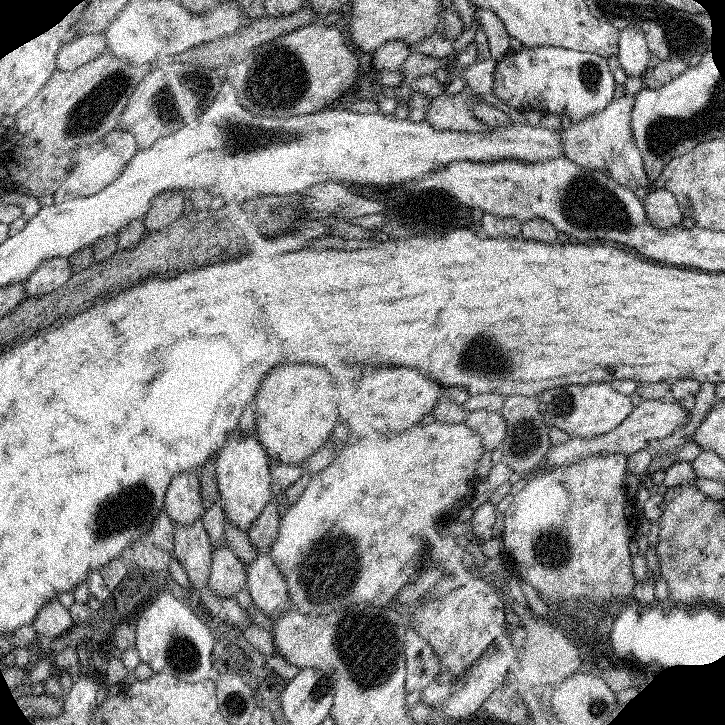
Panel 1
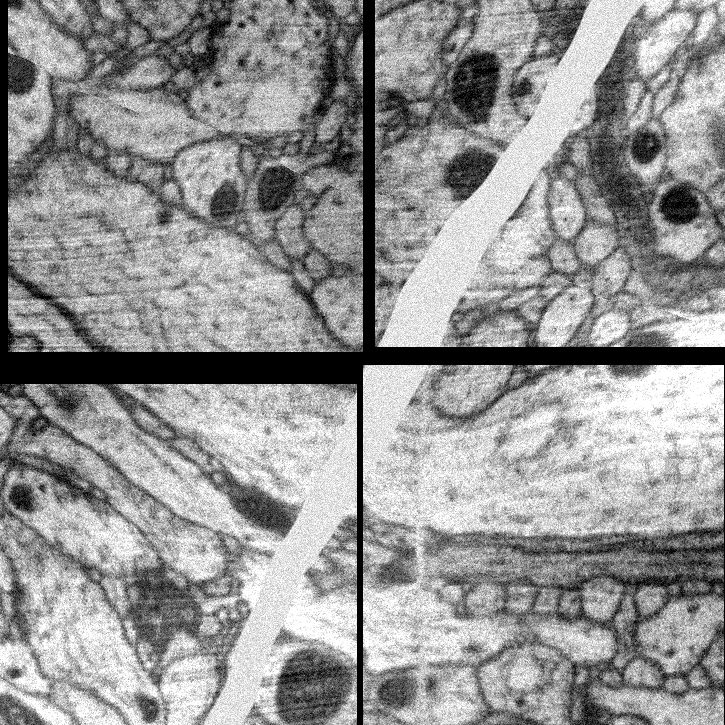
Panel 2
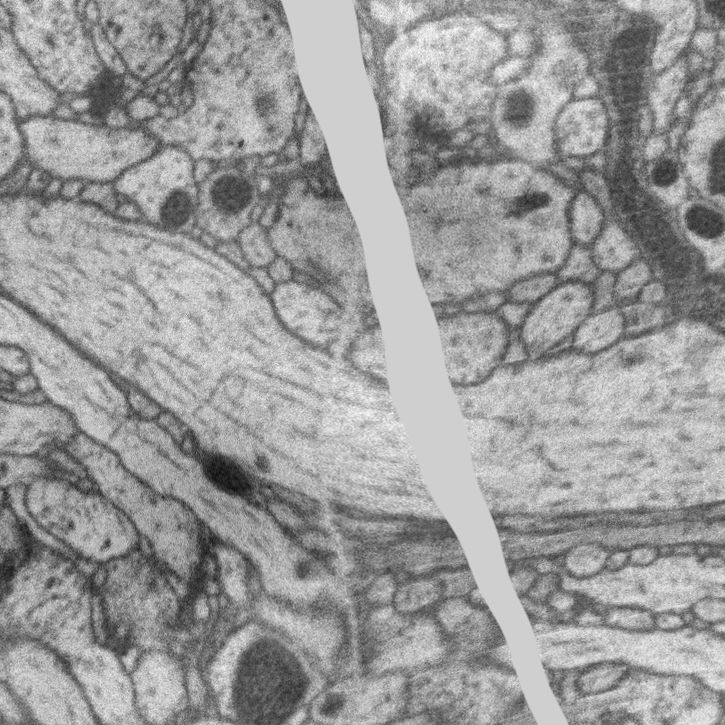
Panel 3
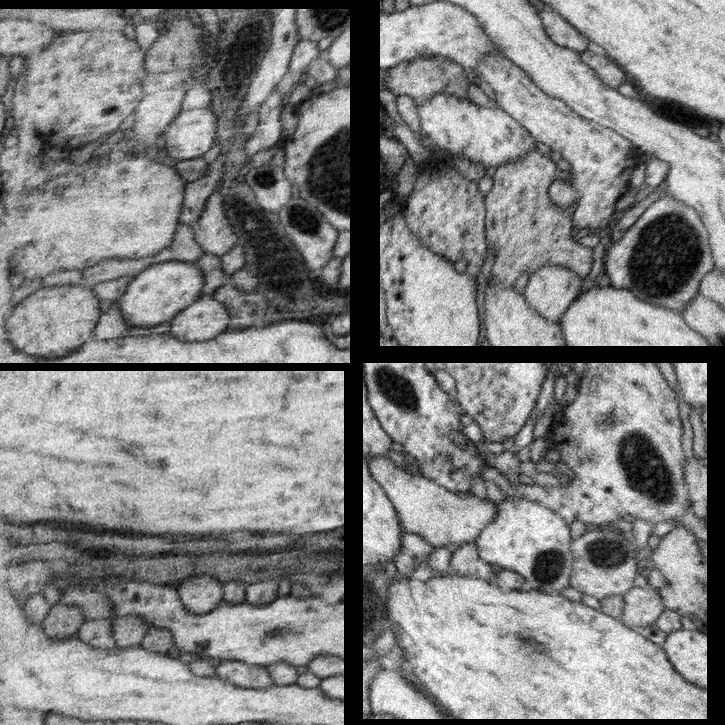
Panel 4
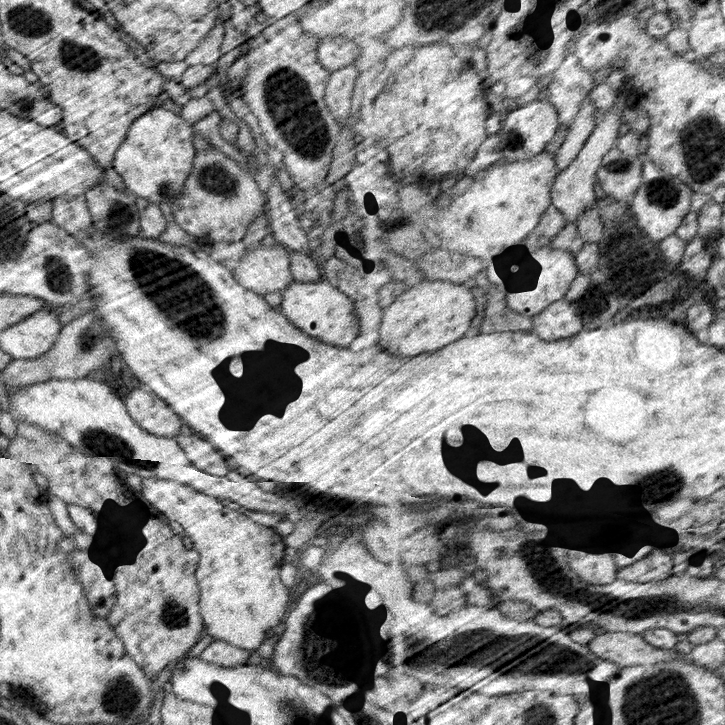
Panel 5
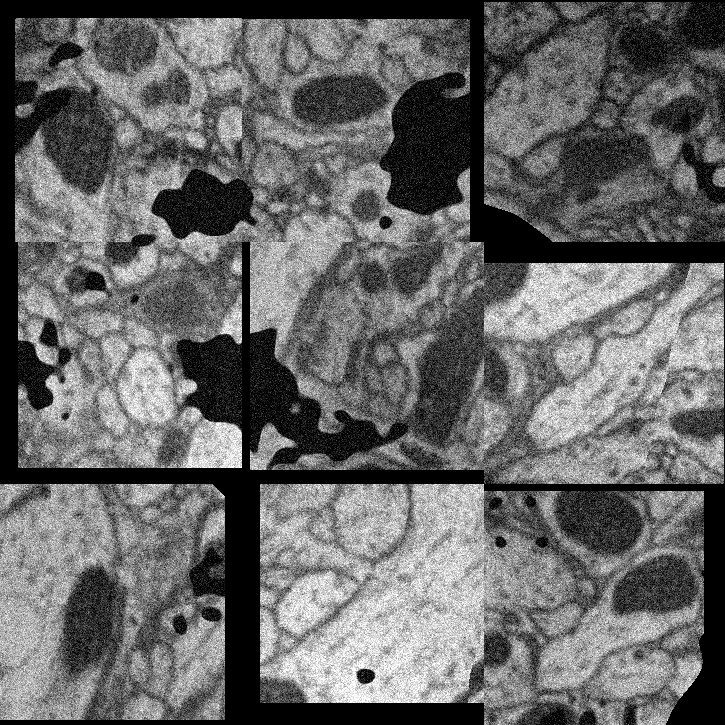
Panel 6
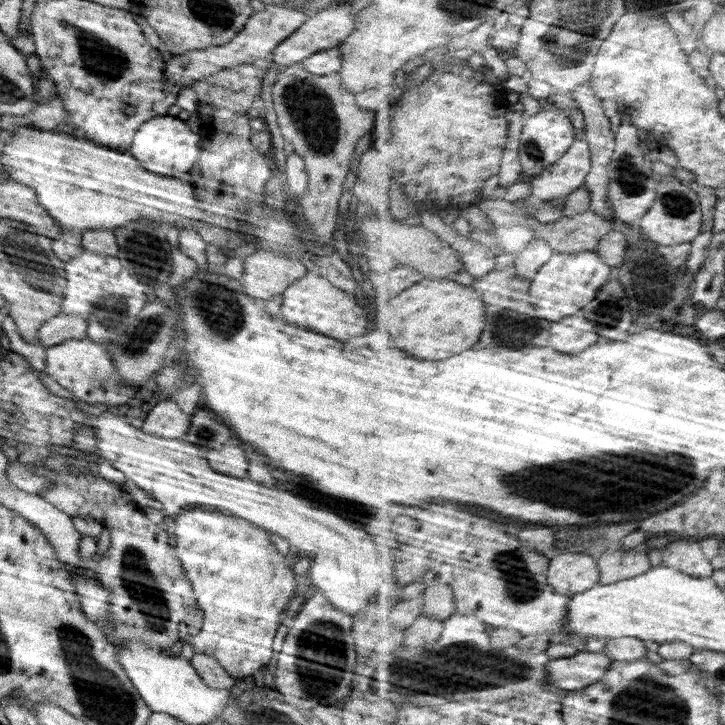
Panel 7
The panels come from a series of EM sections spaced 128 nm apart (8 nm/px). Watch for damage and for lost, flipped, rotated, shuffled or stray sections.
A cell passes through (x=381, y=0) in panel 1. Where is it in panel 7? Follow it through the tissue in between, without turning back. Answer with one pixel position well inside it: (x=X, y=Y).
(x=215, y=676)

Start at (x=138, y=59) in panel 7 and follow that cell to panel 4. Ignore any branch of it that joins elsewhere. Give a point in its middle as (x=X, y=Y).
(x=408, y=402)

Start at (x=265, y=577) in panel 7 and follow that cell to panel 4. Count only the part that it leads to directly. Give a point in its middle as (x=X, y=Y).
(x=603, y=162)

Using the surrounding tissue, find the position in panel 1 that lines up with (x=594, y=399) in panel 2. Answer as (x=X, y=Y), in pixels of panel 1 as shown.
(x=146, y=443)

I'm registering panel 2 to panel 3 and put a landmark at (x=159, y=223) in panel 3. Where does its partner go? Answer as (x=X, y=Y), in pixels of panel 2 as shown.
(x=201, y=213)

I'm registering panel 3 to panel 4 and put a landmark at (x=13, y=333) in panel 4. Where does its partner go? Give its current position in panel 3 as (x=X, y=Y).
(x=360, y=348)

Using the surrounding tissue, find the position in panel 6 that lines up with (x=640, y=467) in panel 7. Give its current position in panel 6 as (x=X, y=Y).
(x=73, y=616)

